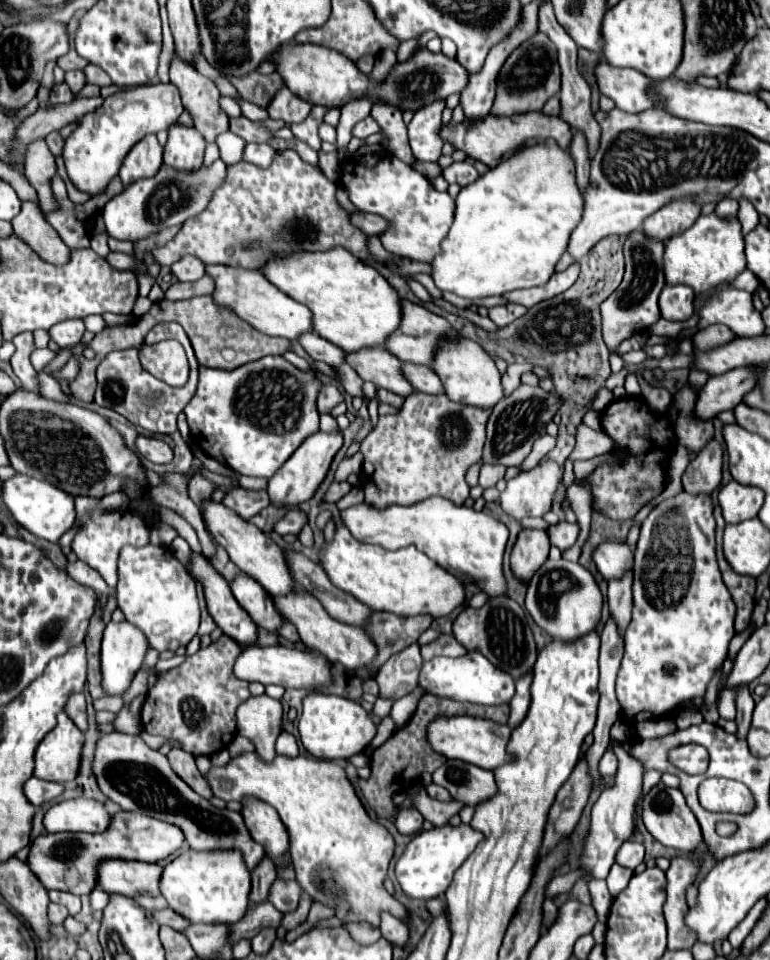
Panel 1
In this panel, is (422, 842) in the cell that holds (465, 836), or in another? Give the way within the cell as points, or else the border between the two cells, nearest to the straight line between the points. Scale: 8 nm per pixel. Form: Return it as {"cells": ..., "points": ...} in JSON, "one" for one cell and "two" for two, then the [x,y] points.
{"cells":"one","points":[[463,844],[425,850]]}

